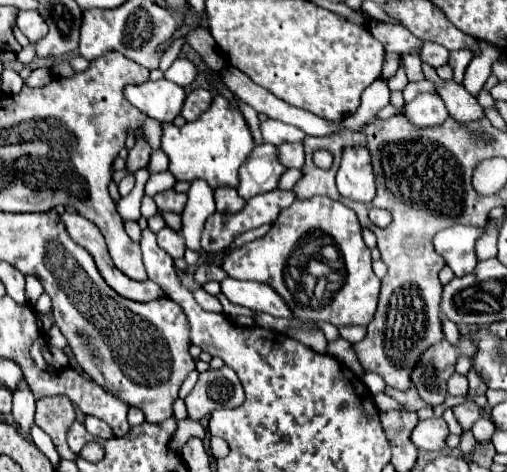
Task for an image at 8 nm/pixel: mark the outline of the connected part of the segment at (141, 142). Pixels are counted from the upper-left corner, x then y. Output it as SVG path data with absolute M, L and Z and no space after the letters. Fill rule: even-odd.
M140 136L140 138L138 138L138 144L134 144L134 148L132 148L130 154L128 154L127 169L134 173L138 168L148 166L151 154L152 148L148 145L146 140Z

